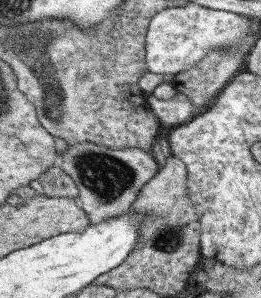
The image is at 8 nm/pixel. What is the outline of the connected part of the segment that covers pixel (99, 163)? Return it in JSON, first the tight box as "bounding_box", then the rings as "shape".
{"bounding_box":[60,142,158,224],"shape":[[[98,142],[68,144],[66,152],[60,152],[60,168],[74,178],[80,188],[78,202],[90,214],[92,224],[104,222],[104,218],[126,214],[138,202],[142,190],[158,172],[158,164],[152,152],[146,148],[108,148]]]}

